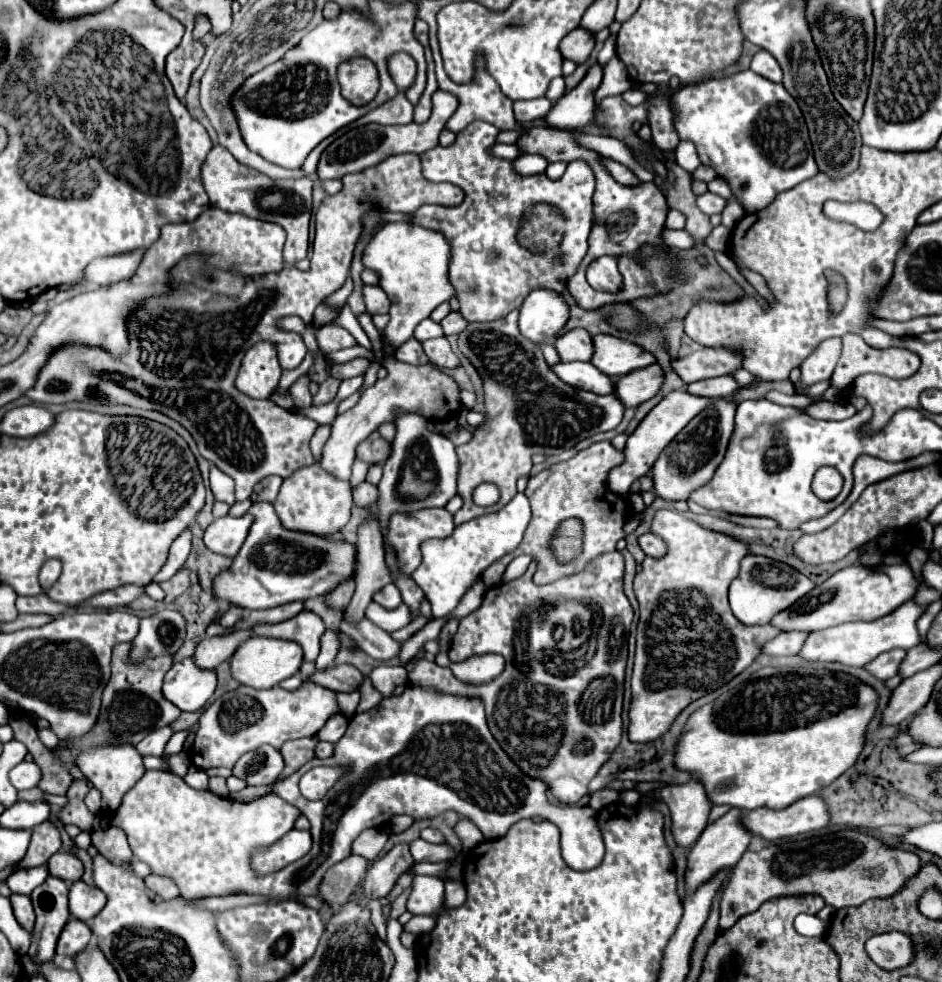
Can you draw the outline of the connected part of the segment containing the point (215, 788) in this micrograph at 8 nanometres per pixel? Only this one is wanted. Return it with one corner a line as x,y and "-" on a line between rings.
219,776
209,777
209,789
210,791
212,791
213,793
219,796
222,797
229,796
229,790
227,788
225,778

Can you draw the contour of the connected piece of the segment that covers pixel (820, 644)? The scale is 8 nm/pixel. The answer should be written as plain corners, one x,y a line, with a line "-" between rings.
909,600
891,614
873,622
847,622
821,632
811,632
797,656
809,662
839,662
845,666
865,666
879,654
889,652
893,648
909,650
921,642
915,622
923,614
923,610
923,606
917,606
913,600

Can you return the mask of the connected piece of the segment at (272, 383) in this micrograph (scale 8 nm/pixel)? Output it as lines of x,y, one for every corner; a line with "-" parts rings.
257,342
243,356
235,386
251,398
269,398
281,378
277,348
271,342

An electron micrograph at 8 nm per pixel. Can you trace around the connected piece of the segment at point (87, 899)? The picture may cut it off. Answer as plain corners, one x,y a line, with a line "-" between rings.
83,880
73,882
69,888
69,910
77,920
89,922
105,906
105,902
105,894
99,888
85,884

